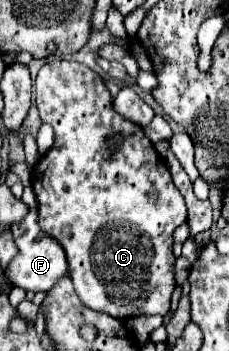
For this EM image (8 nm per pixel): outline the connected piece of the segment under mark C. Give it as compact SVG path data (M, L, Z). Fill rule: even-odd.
M50 59L36 75L36 105L42 123L50 123L56 133L54 147L32 171L32 189L38 199L38 223L54 237L68 261L68 275L84 305L108 313L116 319L138 315L168 315L170 297L176 287L172 253L172 233L186 221L186 205L172 183L170 171L156 153L142 127L122 119L112 109L112 99L90 67L70 59ZM122 135L122 145L110 149L108 139Z

